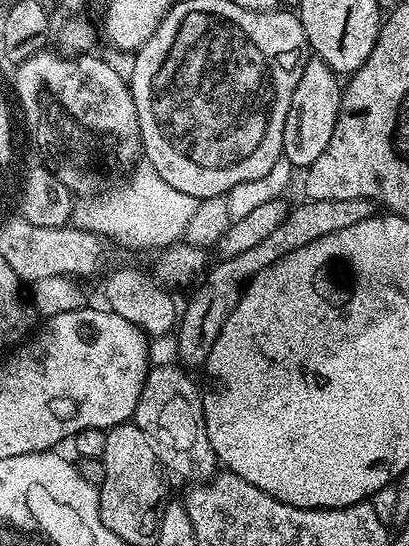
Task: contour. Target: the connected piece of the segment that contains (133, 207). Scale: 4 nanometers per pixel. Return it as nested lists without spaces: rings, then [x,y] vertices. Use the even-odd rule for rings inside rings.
[[[136,162],[131,173],[127,187],[104,190],[94,197],[84,198],[87,199],[84,203],[76,202],[73,207],[74,222],[104,240],[116,239],[123,247],[166,249],[180,242],[199,201],[189,197],[189,193],[177,193],[177,189],[167,184],[151,163]]]

